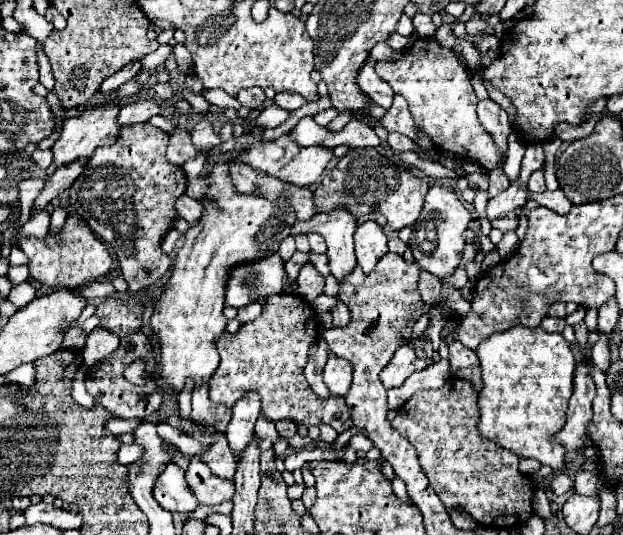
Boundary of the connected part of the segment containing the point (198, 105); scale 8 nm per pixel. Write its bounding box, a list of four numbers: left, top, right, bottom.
[181,88,209,114]

